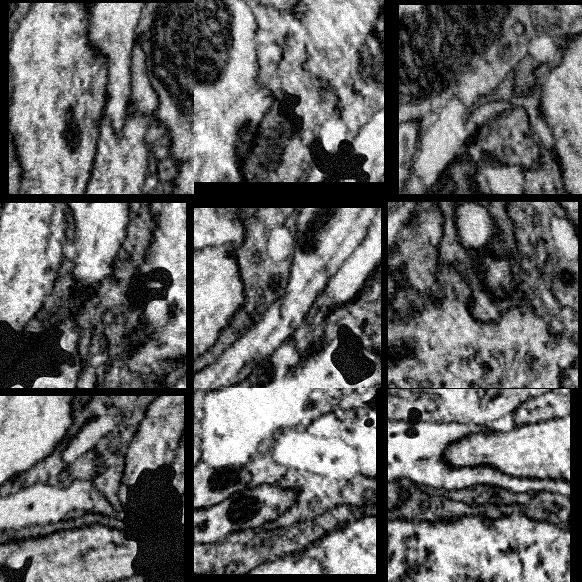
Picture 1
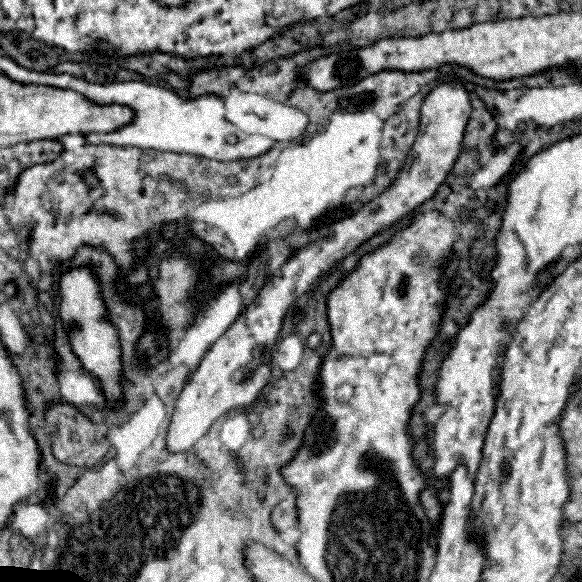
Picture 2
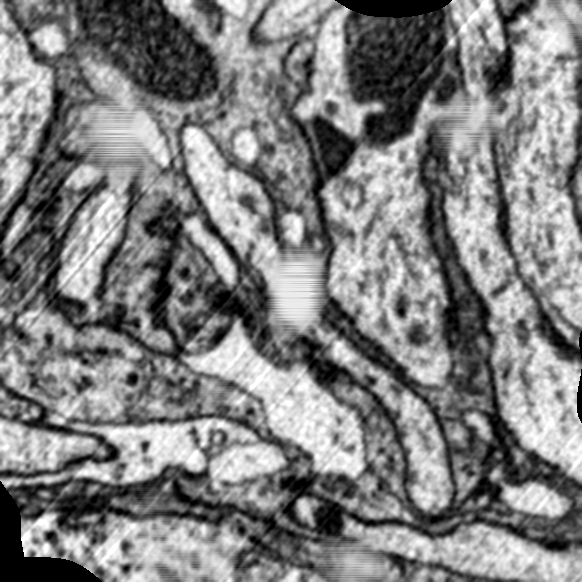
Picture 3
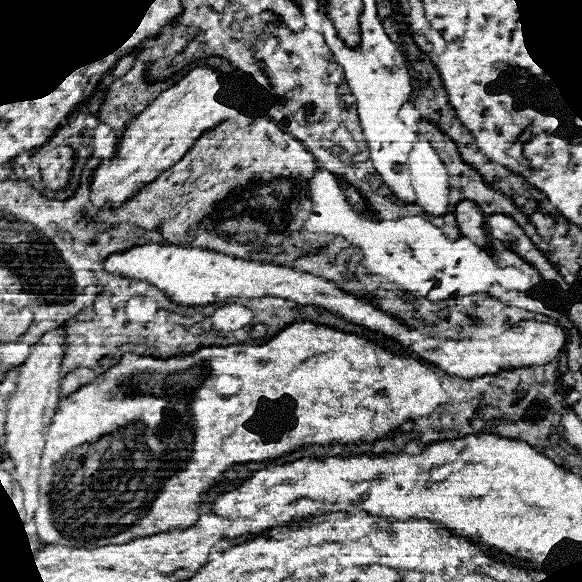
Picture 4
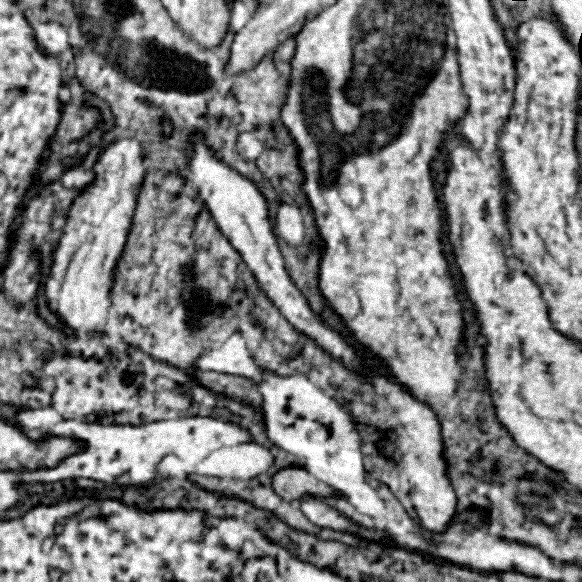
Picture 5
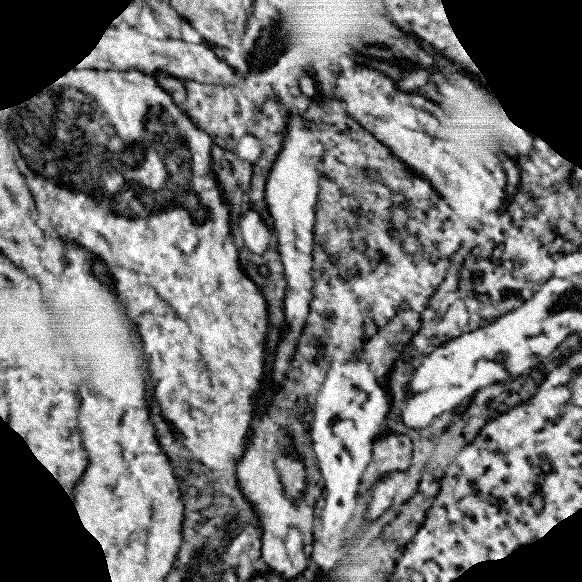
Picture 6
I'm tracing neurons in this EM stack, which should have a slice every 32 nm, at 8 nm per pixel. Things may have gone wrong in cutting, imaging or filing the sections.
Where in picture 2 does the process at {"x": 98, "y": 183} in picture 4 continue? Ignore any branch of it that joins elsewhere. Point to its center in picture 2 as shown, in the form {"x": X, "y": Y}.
{"x": 94, "y": 342}

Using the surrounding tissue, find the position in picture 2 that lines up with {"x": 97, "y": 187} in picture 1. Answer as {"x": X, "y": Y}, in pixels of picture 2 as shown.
{"x": 484, "y": 414}

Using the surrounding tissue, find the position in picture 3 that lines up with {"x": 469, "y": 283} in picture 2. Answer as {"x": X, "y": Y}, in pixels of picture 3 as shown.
{"x": 467, "y": 314}

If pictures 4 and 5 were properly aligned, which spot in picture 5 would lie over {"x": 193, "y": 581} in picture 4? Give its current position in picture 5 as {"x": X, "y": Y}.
{"x": 519, "y": 87}

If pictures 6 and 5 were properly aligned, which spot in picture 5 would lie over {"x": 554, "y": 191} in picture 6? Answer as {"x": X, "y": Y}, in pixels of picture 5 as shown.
{"x": 14, "y": 347}

